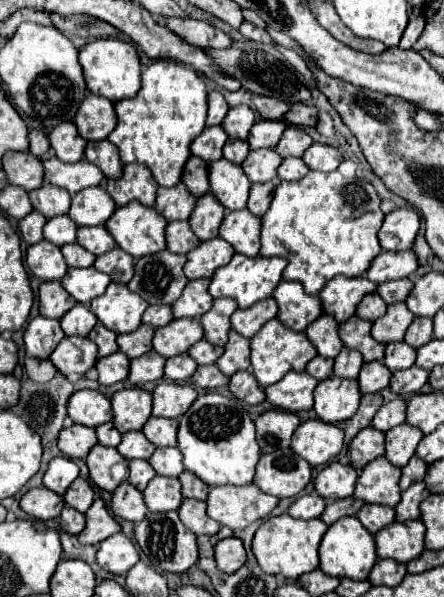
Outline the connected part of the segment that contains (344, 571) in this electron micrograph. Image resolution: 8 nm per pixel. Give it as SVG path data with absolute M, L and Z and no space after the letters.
M346 517L338 519L338 523L330 525L328 531L322 537L320 543L320 569L338 579L354 579L354 581L364 581L376 563L376 545L374 545L374 535L368 533L362 523L356 517Z

